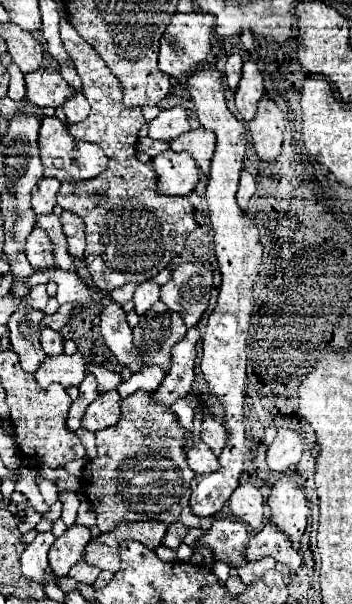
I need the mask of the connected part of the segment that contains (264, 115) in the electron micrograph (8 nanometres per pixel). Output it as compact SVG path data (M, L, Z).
M266 95L258 101L258 111L248 123L248 129L252 133L252 143L260 159L272 161L280 155L284 117L280 107Z

